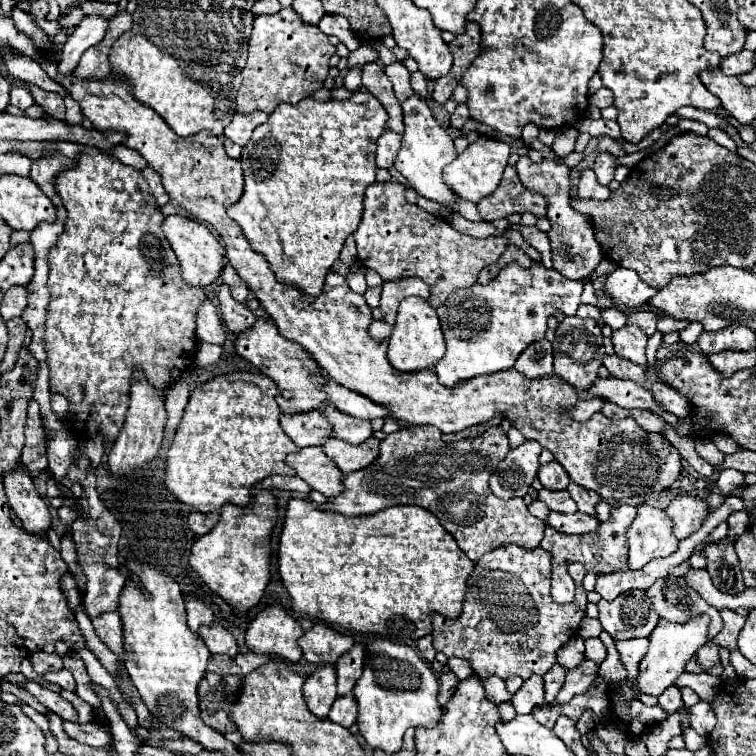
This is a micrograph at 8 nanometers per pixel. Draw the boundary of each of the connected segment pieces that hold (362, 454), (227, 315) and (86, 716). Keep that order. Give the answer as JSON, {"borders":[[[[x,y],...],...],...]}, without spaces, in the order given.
{"borders":[[[[371,436],[363,444],[355,446],[337,438],[327,438],[325,444],[321,444],[321,448],[343,474],[349,474],[365,468],[371,460],[375,460],[375,456],[379,454],[379,440]]],[[[227,284],[217,286],[217,300],[219,300],[219,312],[231,332],[237,334],[255,324],[255,314],[245,304],[233,300]]],[[[61,690],[61,696],[63,696],[65,700],[69,700],[69,702],[75,706],[75,710],[79,712],[79,724],[87,724],[87,722],[95,720],[95,708],[93,708],[89,702],[81,700],[75,692],[71,692],[71,690]]]]}

